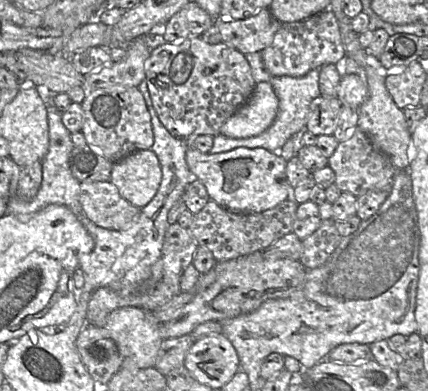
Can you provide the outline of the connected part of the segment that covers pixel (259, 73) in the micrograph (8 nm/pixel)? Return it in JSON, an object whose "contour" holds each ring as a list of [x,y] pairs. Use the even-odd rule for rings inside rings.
{"contour":[[[261,52],[248,53],[245,57],[250,64],[252,76],[257,83],[268,82],[273,87],[279,100],[277,116],[272,125],[259,135],[248,138],[231,138],[222,134],[214,136],[211,154],[227,152],[239,147],[264,148],[272,152],[280,151],[281,147],[292,136],[305,130],[309,117],[311,102],[321,95],[319,89],[319,70],[313,69],[302,77],[273,76],[265,68]]]}

